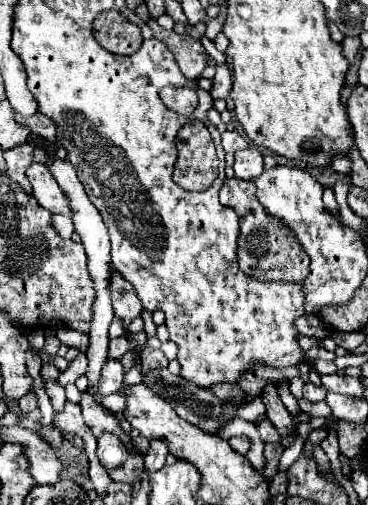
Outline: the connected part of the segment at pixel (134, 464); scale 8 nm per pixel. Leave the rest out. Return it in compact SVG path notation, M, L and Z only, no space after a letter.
M130 455L121 467L110 471L109 476L116 482L132 485L134 479L138 479L140 473L142 473L142 457L138 457L138 455L132 457Z

